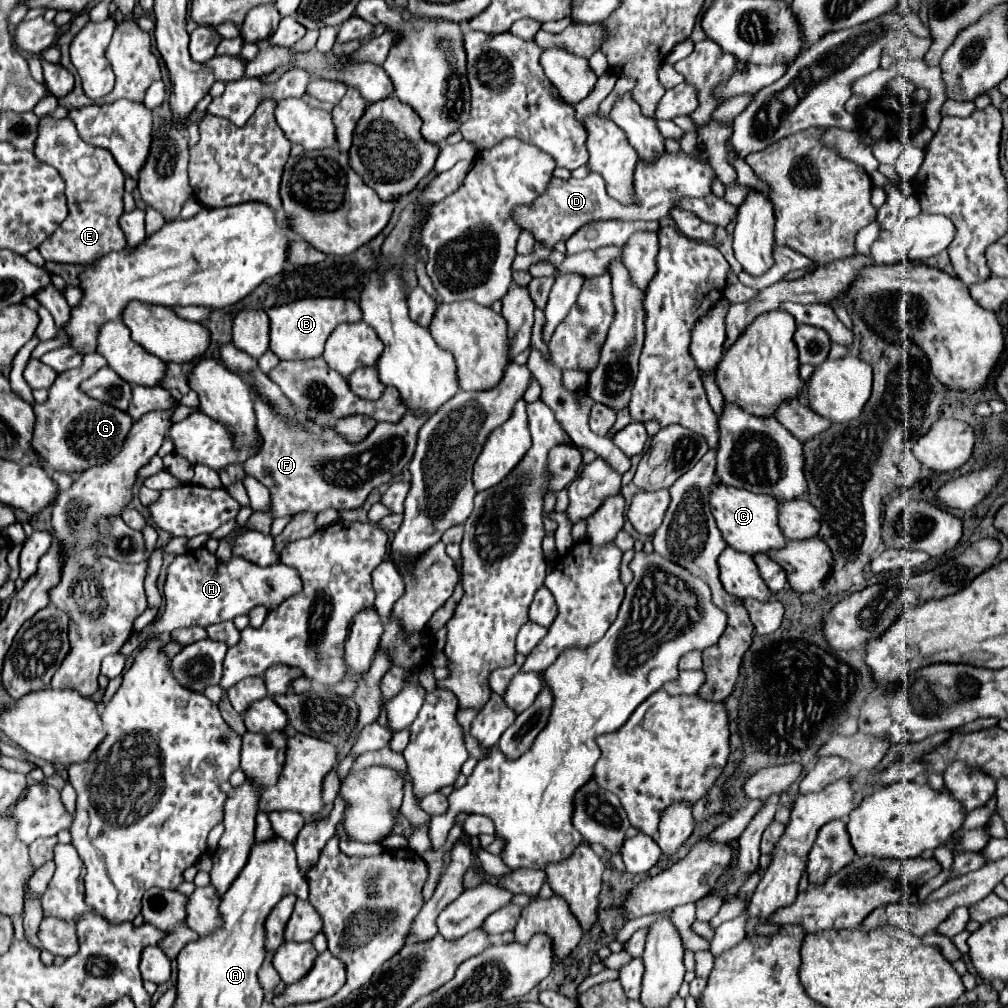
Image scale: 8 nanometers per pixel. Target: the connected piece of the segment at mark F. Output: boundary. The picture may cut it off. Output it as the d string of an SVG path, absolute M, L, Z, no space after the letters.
M262 396L254 398L254 410L264 444L258 456L244 462L244 470L270 490L272 512L254 512L246 528L266 534L270 534L272 520L280 516L292 516L304 510L322 512L326 508L340 512L362 506L374 488L394 480L408 466L416 448L418 430L426 422L426 416L406 412L400 422L378 422L364 440L348 442L336 428L318 430L318 434L308 430L312 422L304 414L296 412L296 420L282 416Z

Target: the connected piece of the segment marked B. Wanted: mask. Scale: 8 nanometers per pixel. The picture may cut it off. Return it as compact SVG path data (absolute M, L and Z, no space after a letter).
M302 298L280 308L272 308L270 316L270 350L280 360L306 360L322 356L322 348L332 330L344 322L362 320L362 310L348 298Z

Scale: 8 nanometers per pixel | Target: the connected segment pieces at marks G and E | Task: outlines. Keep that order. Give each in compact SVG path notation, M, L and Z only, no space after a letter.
M98 352L84 356L82 366L60 372L56 382L48 390L48 400L44 404L34 406L36 426L34 426L32 444L40 454L44 462L44 470L48 474L52 474L54 470L84 472L120 454L122 444L134 420L130 418L128 412L122 412L110 404L100 404L100 400L84 396L80 390L80 384L92 374L96 374L102 366L106 366L106 360Z
M52 114L42 116L38 124L38 138L34 144L38 160L52 164L66 182L68 198L68 220L40 244L40 254L44 260L60 264L88 264L94 258L100 258L112 250L126 248L124 232L120 232L118 218L124 212L122 194L124 194L124 172L104 148L86 144L70 118L56 120Z

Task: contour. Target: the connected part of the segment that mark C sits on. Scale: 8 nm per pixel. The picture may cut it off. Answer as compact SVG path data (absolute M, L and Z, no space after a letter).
M716 484L710 496L712 514L728 546L748 554L760 554L768 550L780 550L786 546L786 538L778 526L778 502L772 496L752 494L726 484Z

